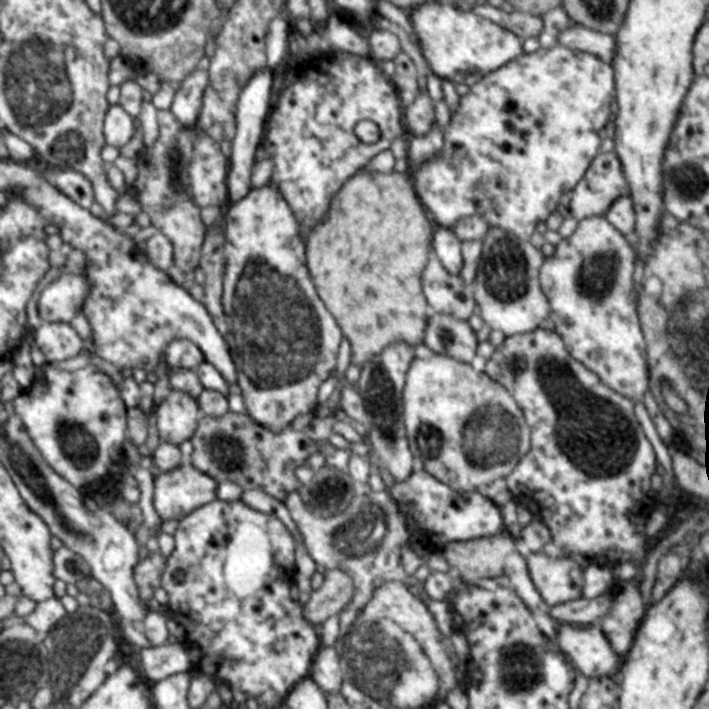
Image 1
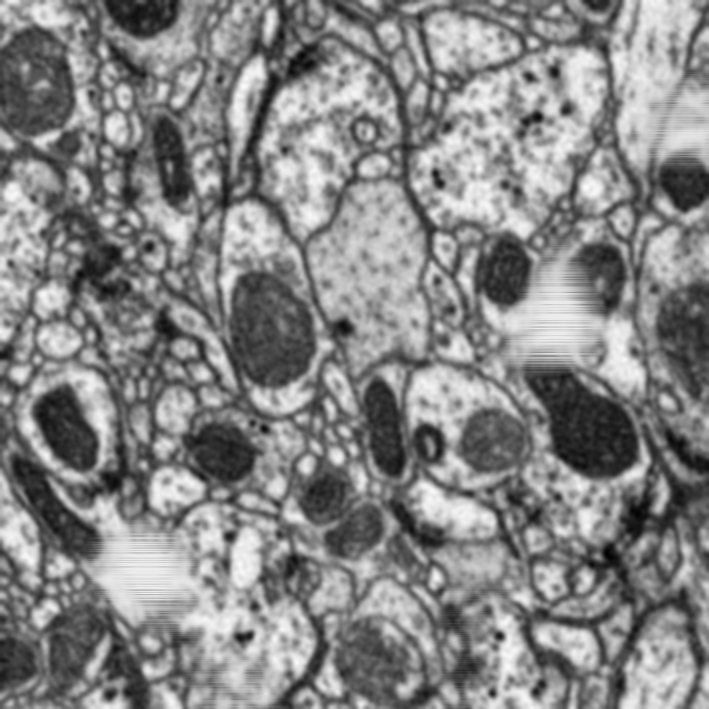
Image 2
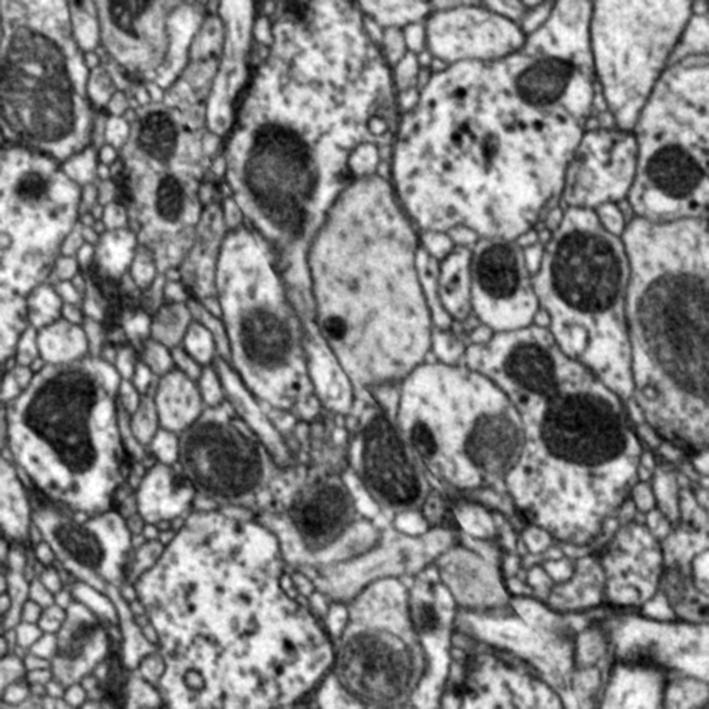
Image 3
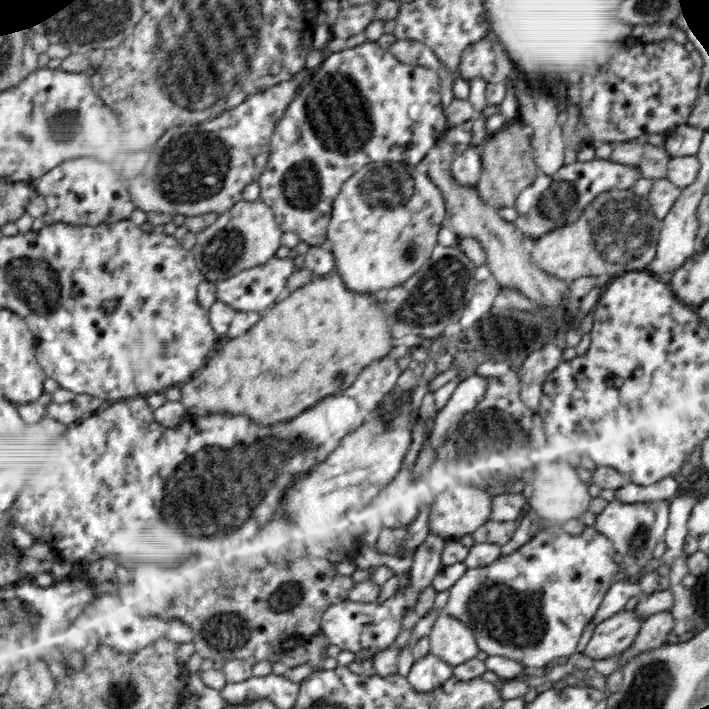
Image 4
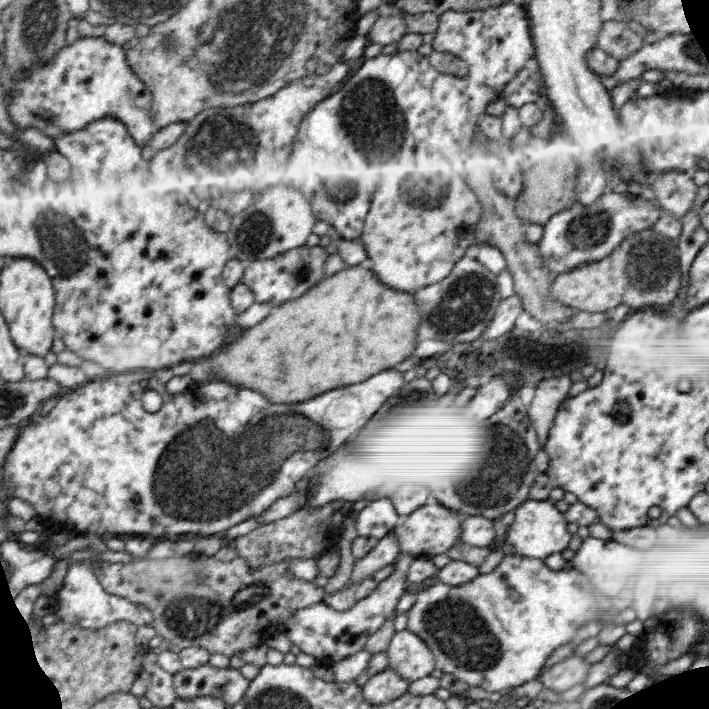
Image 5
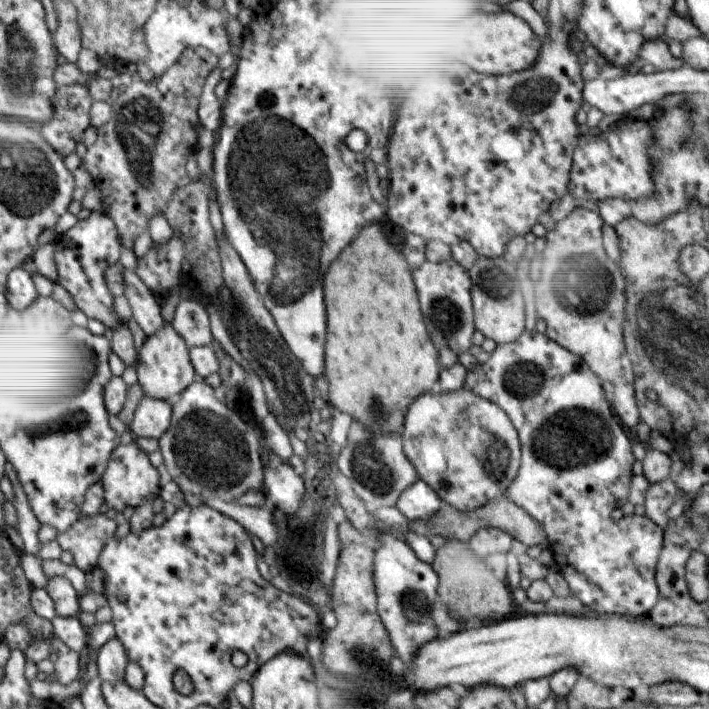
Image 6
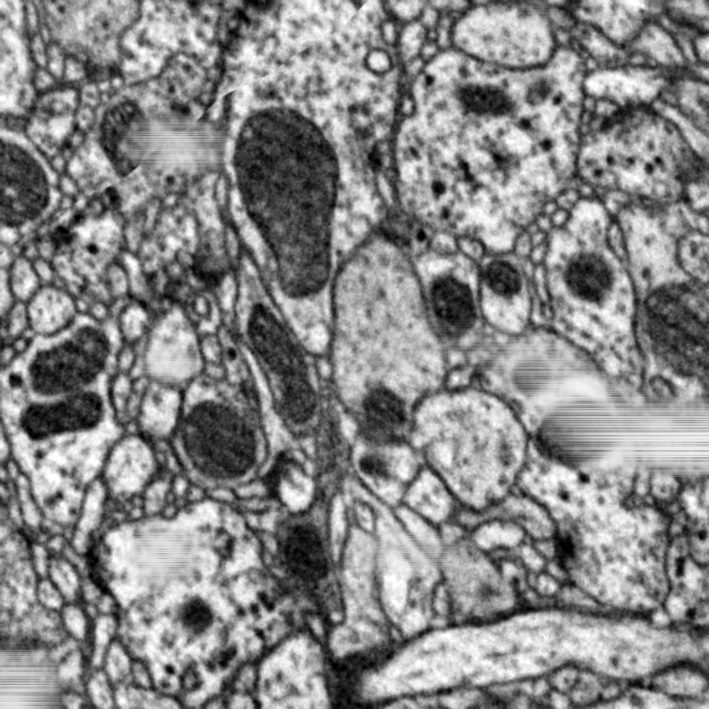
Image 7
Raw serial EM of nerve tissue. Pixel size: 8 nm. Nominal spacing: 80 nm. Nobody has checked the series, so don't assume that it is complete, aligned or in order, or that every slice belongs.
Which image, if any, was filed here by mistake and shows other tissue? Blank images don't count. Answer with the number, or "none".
none

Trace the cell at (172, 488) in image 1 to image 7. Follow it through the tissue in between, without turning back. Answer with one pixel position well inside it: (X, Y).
(131, 466)

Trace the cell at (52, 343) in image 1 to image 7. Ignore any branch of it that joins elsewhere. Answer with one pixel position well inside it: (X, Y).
(50, 310)

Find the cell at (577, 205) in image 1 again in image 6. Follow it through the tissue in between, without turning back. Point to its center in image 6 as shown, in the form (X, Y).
(617, 165)

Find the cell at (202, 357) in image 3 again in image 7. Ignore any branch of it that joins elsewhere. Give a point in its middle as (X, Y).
(207, 326)

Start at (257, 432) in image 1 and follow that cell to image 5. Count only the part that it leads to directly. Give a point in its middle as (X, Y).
(489, 469)

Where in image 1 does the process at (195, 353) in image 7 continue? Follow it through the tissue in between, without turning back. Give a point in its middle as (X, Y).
(178, 415)

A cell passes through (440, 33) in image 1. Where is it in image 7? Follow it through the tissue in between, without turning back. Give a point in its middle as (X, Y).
(519, 36)

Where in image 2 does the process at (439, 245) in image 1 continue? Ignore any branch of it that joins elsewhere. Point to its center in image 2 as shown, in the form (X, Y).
(445, 248)

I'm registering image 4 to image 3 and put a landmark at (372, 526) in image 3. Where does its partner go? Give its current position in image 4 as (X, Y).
(494, 285)

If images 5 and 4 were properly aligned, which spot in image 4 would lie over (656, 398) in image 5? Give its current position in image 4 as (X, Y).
(646, 362)

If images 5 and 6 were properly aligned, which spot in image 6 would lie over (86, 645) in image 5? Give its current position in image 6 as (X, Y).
(142, 14)

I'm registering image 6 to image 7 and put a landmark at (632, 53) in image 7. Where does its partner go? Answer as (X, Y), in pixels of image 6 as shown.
(622, 60)

